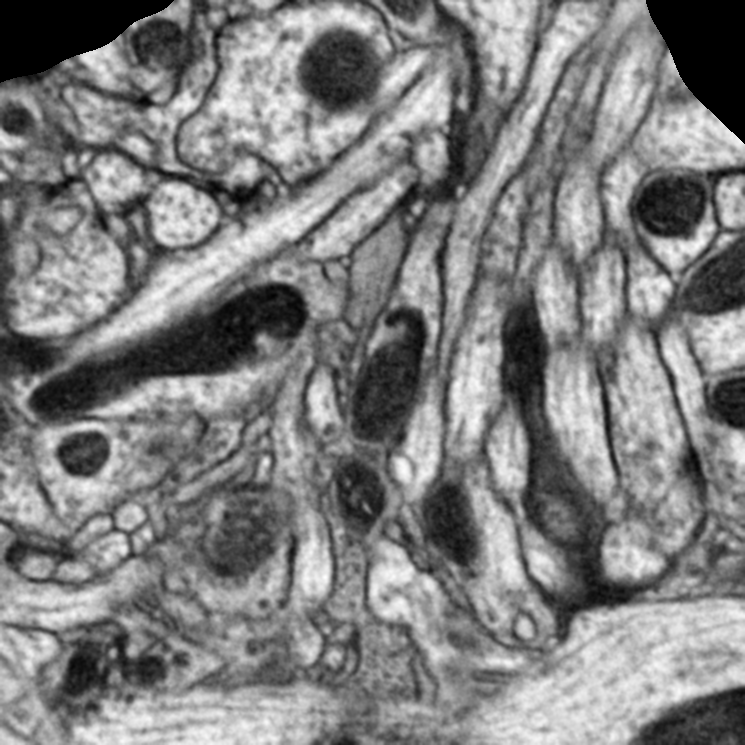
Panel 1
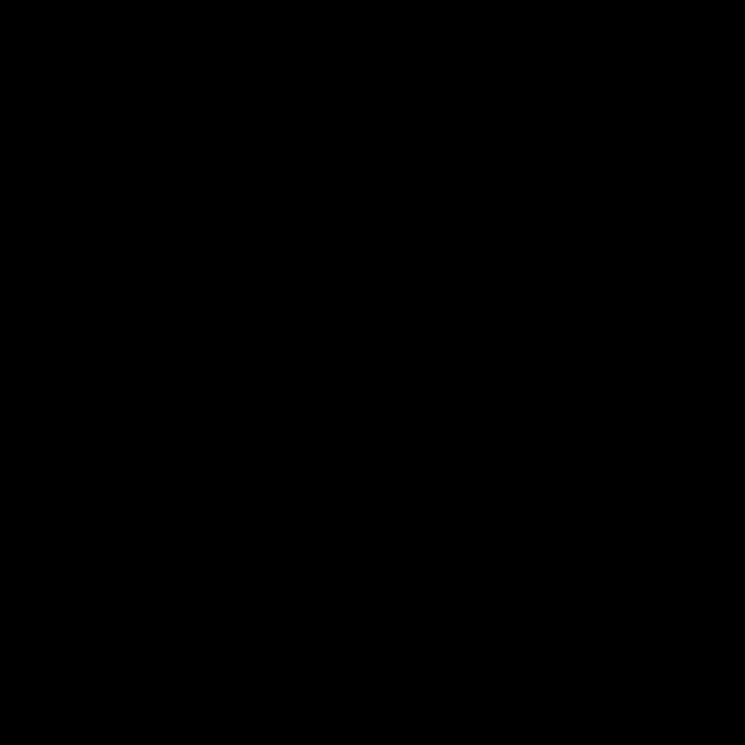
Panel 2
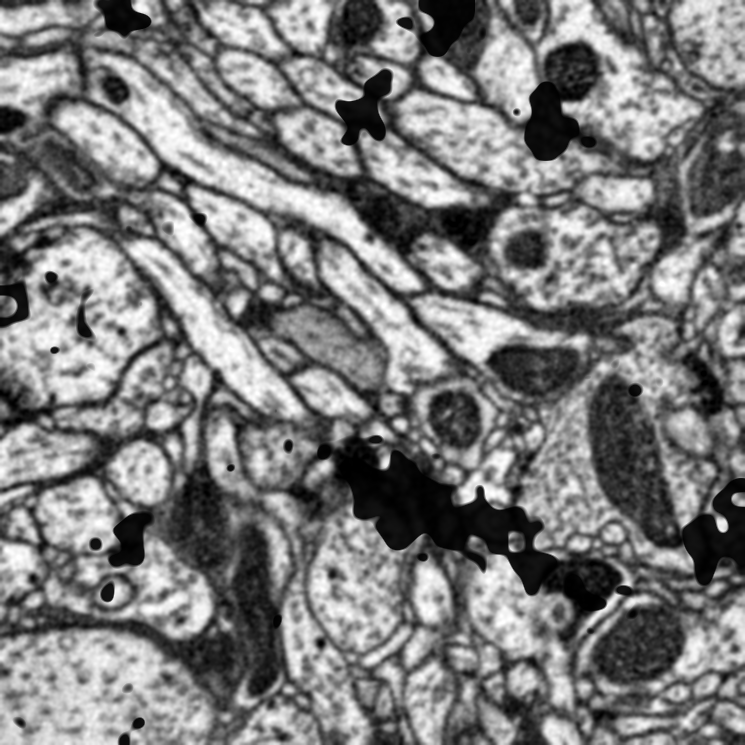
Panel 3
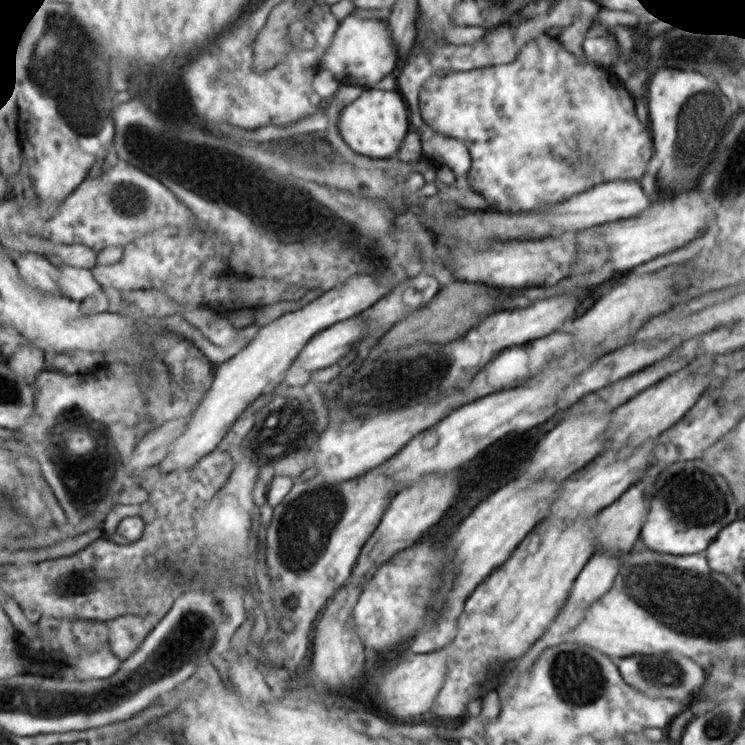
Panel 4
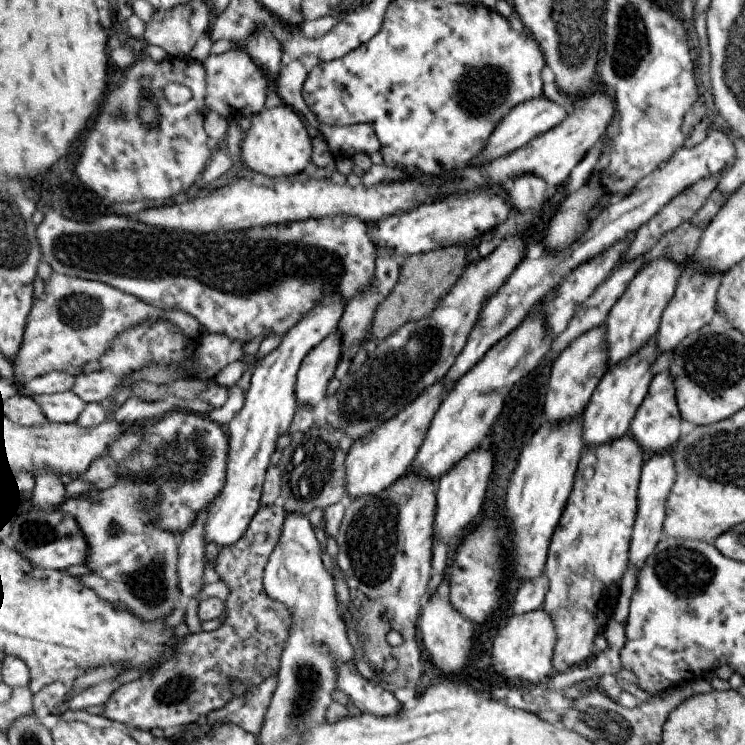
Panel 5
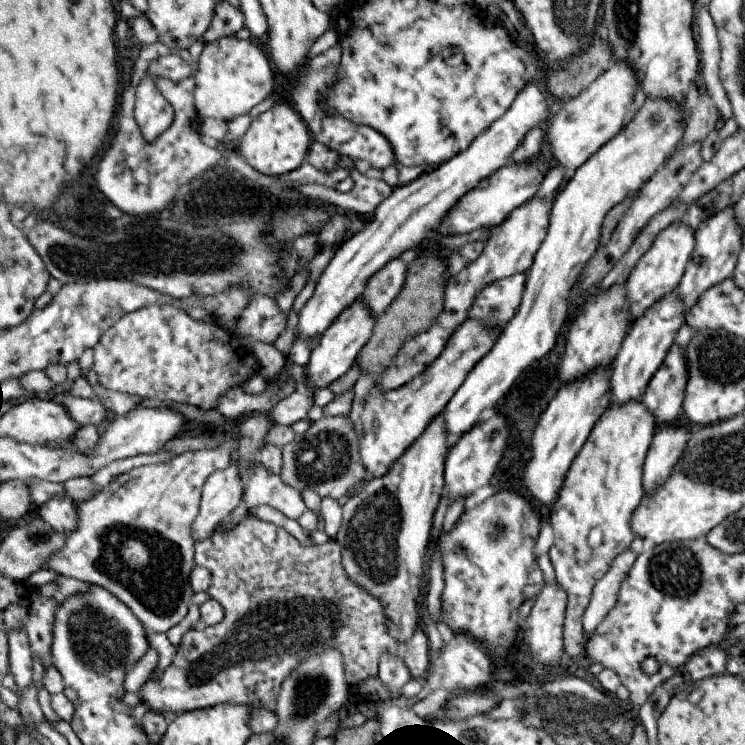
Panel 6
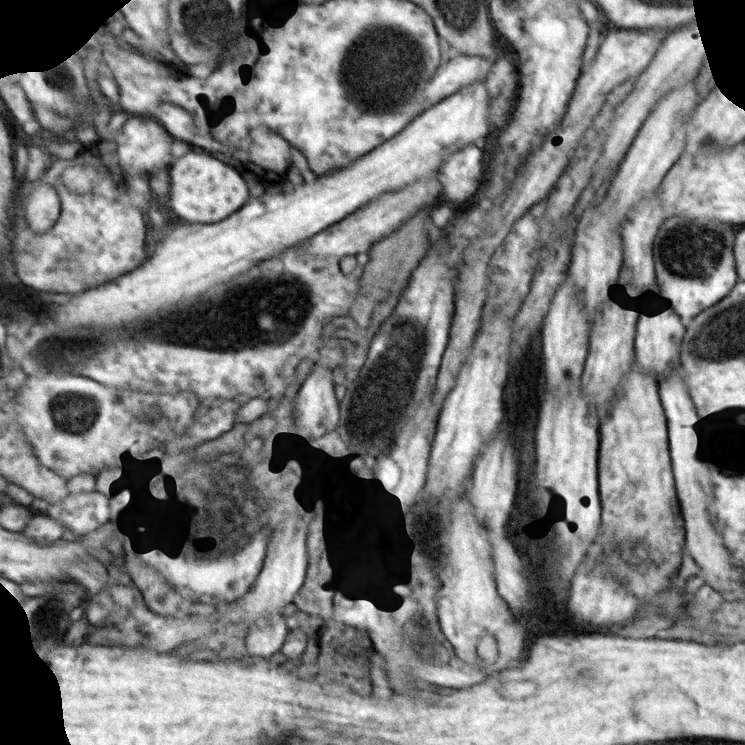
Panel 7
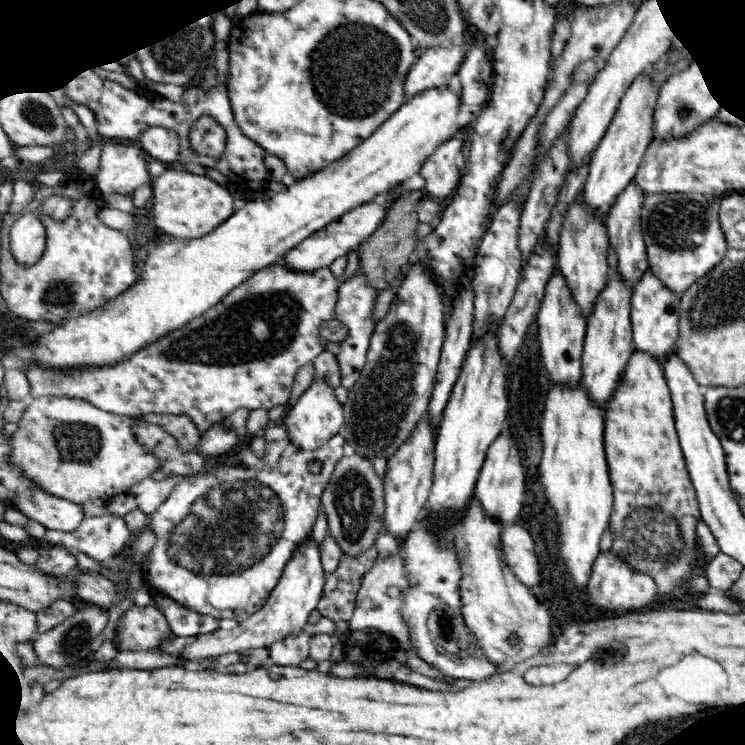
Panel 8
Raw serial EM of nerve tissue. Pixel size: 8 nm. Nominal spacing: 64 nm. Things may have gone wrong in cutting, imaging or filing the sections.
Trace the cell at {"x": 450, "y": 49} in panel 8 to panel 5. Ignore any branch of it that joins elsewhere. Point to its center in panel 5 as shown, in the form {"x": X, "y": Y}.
{"x": 531, "y": 119}

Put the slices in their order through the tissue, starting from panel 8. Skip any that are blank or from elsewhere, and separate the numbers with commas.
8, 7, 1, 5, 4, 6, 3

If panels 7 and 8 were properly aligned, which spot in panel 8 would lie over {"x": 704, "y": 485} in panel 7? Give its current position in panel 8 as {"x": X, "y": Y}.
{"x": 713, "y": 454}

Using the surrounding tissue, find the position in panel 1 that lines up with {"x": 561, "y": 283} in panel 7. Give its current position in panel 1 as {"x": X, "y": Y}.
{"x": 546, "y": 257}

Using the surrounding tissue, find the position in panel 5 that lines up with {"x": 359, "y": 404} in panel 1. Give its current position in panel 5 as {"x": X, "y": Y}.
{"x": 346, "y": 394}

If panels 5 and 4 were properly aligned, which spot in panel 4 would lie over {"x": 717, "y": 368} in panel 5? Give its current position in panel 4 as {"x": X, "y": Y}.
{"x": 691, "y": 504}

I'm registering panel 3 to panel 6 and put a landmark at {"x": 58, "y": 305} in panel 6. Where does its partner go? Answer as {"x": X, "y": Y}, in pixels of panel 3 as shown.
{"x": 306, "y": 687}

